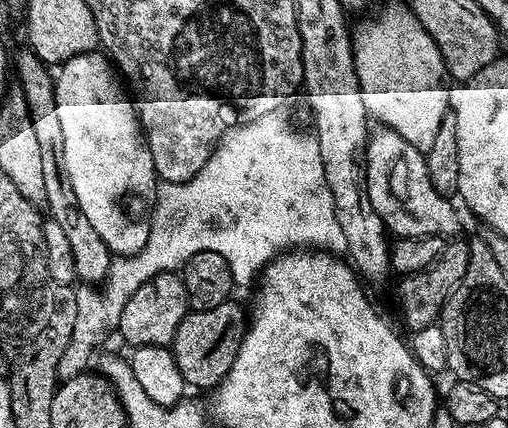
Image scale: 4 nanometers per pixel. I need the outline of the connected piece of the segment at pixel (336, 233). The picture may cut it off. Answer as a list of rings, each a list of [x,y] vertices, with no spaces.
[[[271,114],[253,120],[247,124],[239,124],[238,127],[230,129],[228,138],[223,138],[214,146],[214,153],[208,158],[208,162],[200,170],[200,174],[196,174],[188,182],[183,184],[159,183],[156,190],[156,198],[154,199],[154,214],[150,219],[150,228],[148,242],[134,256],[113,259],[110,263],[109,272],[103,283],[104,288],[94,286],[82,286],[76,291],[76,326],[72,330],[72,338],[68,342],[68,350],[64,350],[64,354],[60,357],[60,366],[58,367],[59,381],[67,380],[73,376],[78,376],[81,372],[87,371],[91,367],[90,355],[94,352],[94,347],[101,342],[105,336],[115,333],[120,322],[120,315],[123,314],[124,306],[128,304],[129,298],[148,282],[149,278],[154,278],[156,274],[164,272],[179,271],[190,257],[202,252],[216,252],[228,262],[229,269],[232,274],[232,281],[237,286],[246,286],[257,279],[261,271],[274,259],[283,252],[289,250],[300,250],[309,248],[318,252],[331,255],[343,255],[347,248],[347,242],[344,237],[344,230],[340,227],[340,222],[336,218],[336,206],[332,198],[332,190],[328,190],[328,182],[324,178],[324,162],[320,158],[320,150],[318,149],[317,139],[313,135],[305,136],[302,132],[297,132],[288,121],[282,117],[282,114]]]

